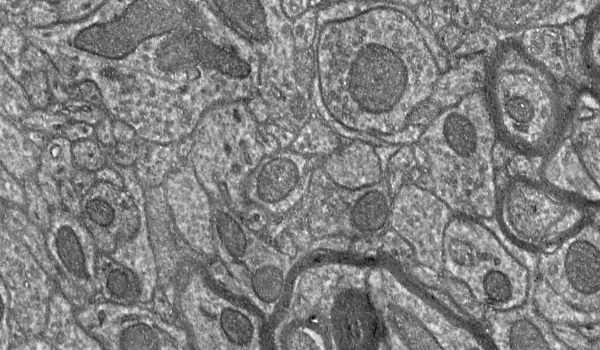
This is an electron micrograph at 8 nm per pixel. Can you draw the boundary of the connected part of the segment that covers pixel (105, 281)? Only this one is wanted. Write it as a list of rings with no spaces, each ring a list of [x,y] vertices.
[[[98,252],[96,277],[100,282],[99,298],[118,304],[133,304],[138,301],[139,283],[135,274],[114,261],[108,254]]]

